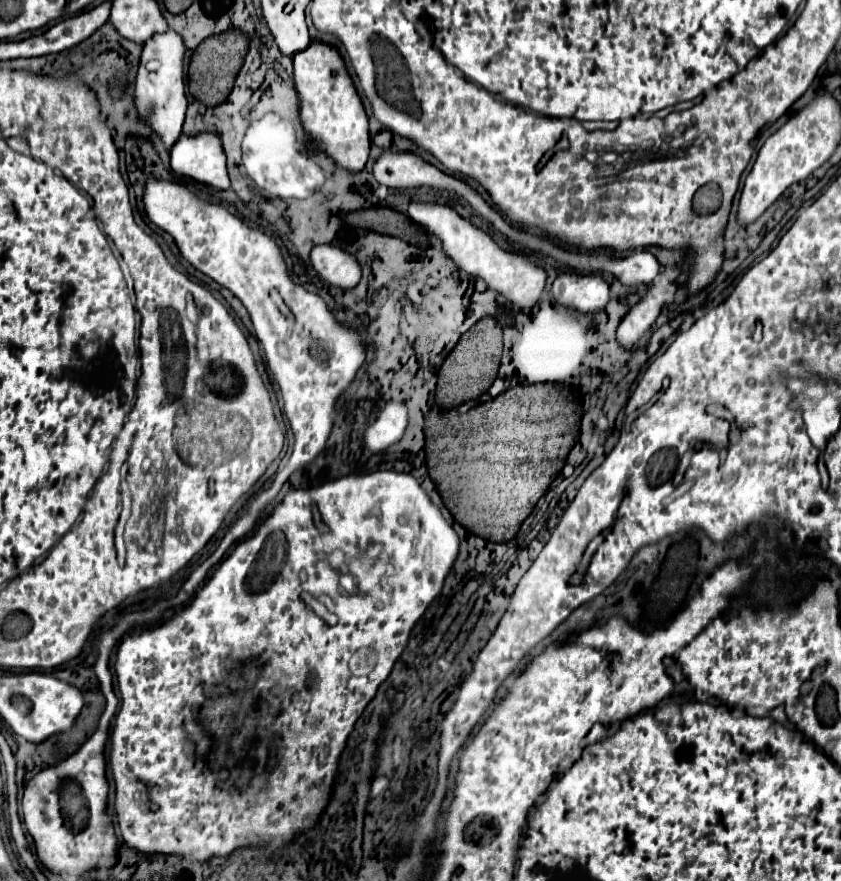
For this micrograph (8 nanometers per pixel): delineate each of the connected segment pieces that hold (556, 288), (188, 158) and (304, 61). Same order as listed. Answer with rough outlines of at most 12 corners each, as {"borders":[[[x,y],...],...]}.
{"borders":[[[560,273],[552,283],[558,305],[580,313],[606,307],[602,275]],[[216,133],[178,137],[170,165],[228,189],[226,153]],[[336,47],[294,55],[304,129],[362,171],[368,117]]]}

